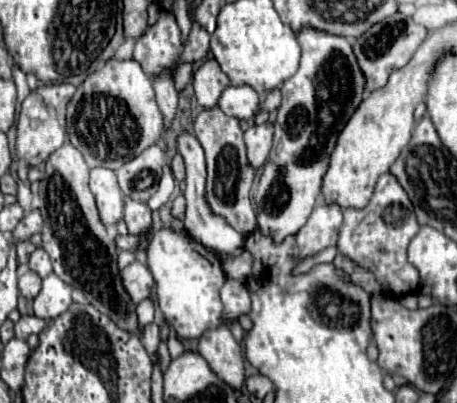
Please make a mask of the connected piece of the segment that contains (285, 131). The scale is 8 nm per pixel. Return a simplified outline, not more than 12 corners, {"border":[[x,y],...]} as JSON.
{"border":[[306,28],[252,196],[276,242],[306,224],[366,98],[348,38]]}

